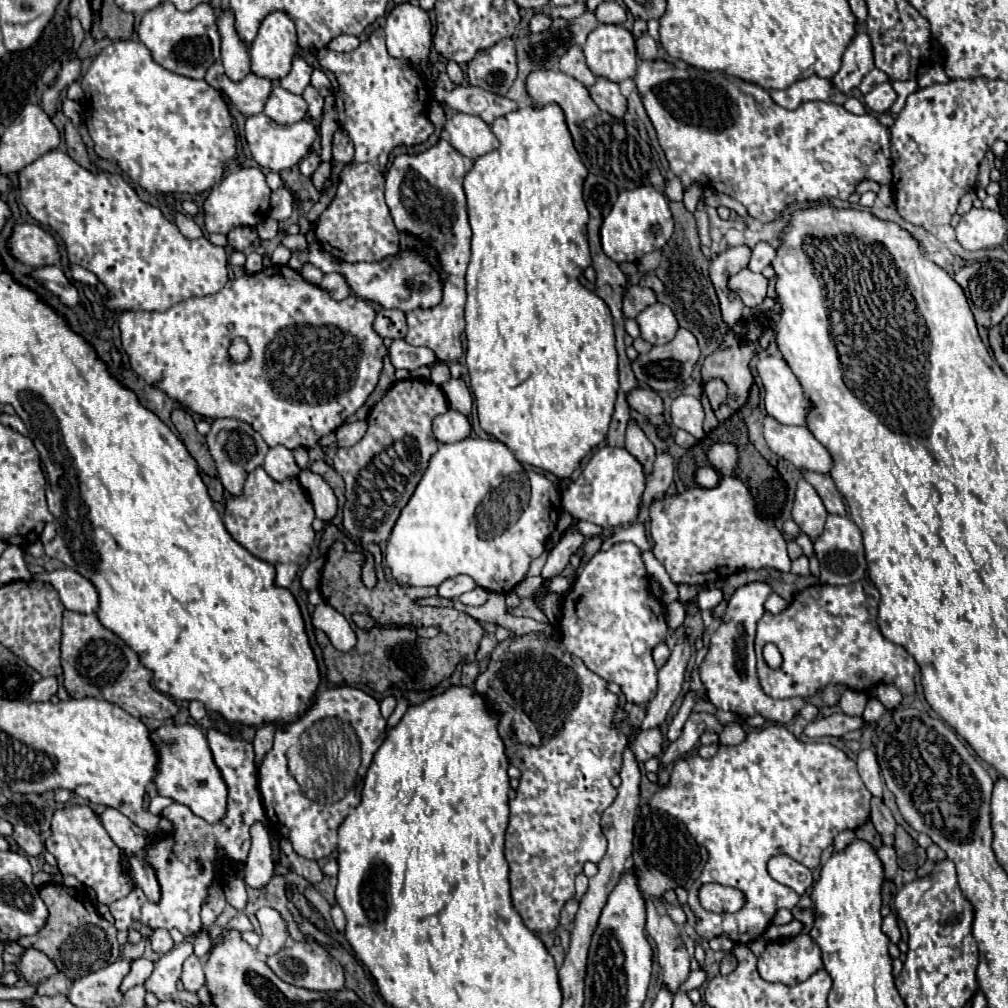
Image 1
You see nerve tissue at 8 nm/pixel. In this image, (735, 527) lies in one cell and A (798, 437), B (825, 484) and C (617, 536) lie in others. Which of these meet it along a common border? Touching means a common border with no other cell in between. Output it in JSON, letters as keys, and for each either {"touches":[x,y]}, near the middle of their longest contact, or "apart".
{"A":"apart","B":"apart","C":{"touches":[650,541]}}

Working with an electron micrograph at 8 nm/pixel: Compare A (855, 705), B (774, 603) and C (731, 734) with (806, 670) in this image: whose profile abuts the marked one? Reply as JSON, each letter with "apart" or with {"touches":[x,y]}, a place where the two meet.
{"A":{"touches":[856,690]},"B":{"touches":[777,613]},"C":"apart"}

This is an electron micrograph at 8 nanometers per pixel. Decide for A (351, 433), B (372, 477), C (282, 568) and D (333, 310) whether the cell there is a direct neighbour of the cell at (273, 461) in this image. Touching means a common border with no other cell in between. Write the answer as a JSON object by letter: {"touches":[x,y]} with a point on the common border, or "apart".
{"A":"apart","B":"apart","C":{"touches":[274,479]},"D":{"touches":[281,445]}}

